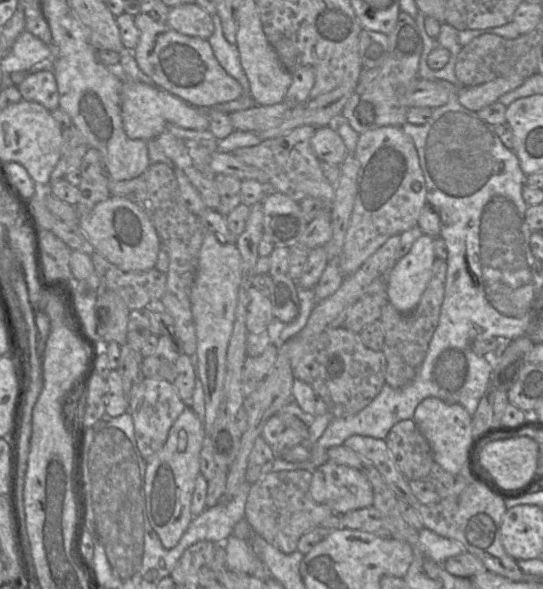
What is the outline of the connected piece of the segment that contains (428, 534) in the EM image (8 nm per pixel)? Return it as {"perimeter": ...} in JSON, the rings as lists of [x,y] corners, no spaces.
{"perimeter":[[[426,528],[419,531],[418,542],[425,556],[437,564],[442,564],[447,558],[466,552],[462,543],[440,536]]]}

